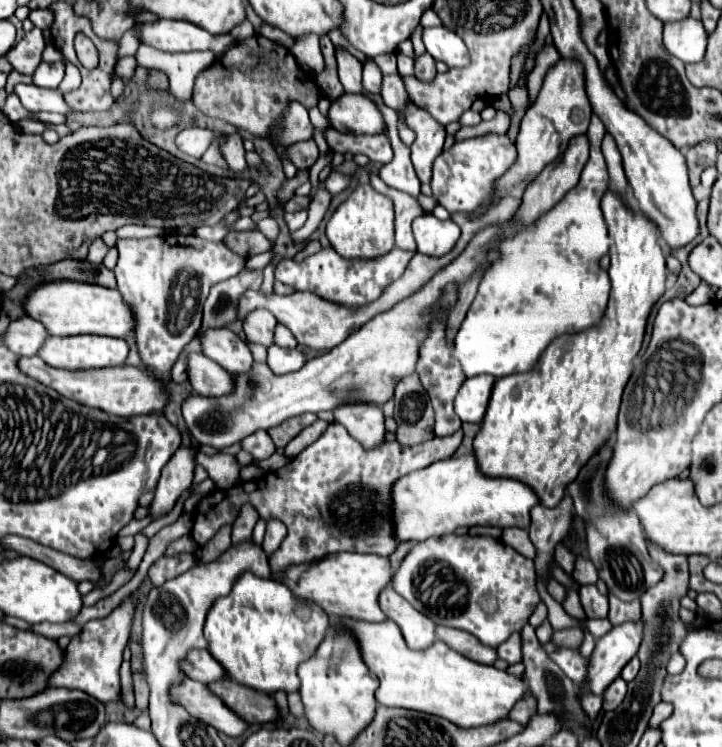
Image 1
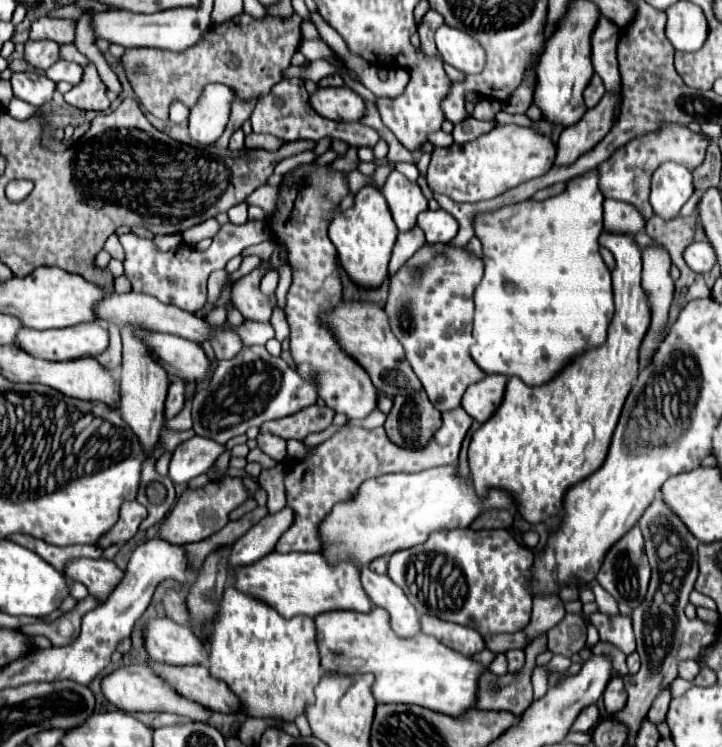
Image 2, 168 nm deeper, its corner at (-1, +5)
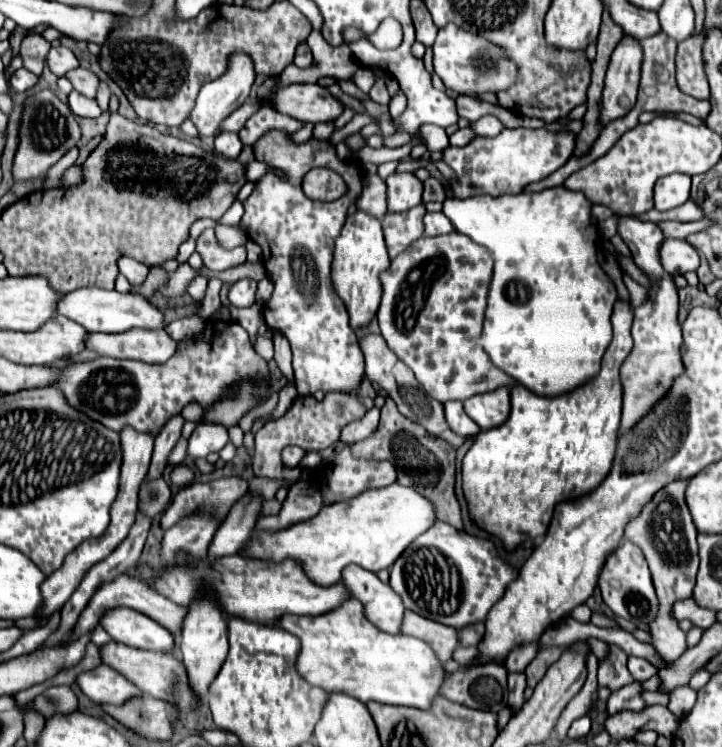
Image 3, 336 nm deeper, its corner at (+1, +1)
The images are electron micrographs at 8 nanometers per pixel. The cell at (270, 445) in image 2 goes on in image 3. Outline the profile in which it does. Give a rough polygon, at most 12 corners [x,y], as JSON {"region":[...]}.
{"region":[[286,447],[282,451],[286,467],[298,467],[306,451],[300,447]]}

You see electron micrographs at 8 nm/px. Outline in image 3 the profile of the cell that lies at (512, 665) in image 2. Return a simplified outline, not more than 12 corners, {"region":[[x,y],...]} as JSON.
{"region":[[508,673],[508,707],[512,715],[524,705],[526,675]]}

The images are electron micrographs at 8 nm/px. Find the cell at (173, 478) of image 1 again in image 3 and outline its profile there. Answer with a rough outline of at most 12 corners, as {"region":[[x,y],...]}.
{"region":[[198,423],[188,457],[206,457],[228,443],[220,423]]}

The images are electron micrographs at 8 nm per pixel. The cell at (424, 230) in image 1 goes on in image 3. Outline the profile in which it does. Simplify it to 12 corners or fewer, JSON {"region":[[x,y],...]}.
{"region":[[426,213],[424,225],[430,237],[454,229],[444,213]]}

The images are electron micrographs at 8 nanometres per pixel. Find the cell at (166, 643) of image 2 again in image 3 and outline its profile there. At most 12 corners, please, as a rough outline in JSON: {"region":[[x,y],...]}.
{"region":[[130,607],[106,611],[100,625],[114,641],[168,653],[174,637]]}

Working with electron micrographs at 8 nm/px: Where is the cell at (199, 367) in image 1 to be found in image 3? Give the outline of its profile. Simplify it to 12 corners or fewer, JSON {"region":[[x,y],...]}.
{"region":[[158,329],[88,333],[86,349],[164,363],[176,341]]}

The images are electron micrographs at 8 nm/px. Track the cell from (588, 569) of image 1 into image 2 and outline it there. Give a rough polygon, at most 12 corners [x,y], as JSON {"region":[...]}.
{"region":[[592,585],[602,613],[616,613],[618,603],[600,585]]}

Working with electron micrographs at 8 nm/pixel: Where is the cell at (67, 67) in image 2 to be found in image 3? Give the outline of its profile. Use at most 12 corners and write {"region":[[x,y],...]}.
{"region":[[78,67],[66,77],[82,95],[96,99],[100,81]]}

